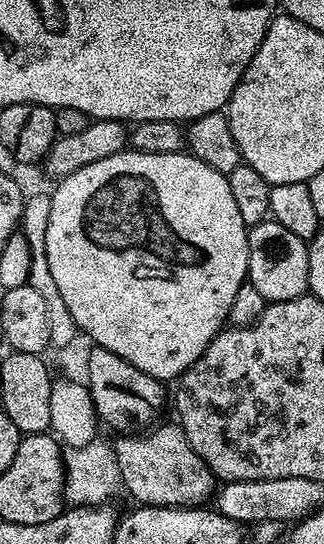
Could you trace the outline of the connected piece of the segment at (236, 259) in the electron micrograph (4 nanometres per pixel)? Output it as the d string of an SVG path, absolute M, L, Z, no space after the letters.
M126 150L111 154L111 158L99 158L99 162L91 162L91 166L75 170L75 174L62 176L58 184L61 185L51 192L46 256L51 277L55 278L60 297L70 310L78 329L84 334L86 332L96 347L111 350L111 354L119 354L119 358L131 362L131 366L143 370L143 374L151 374L162 382L176 381L201 357L203 350L207 350L218 332L226 327L231 302L235 302L235 293L239 291L239 286L246 284L249 275L249 234L247 225L235 207L235 197L231 194L228 175L219 170L211 170L207 162L195 158L188 151L147 154Z

